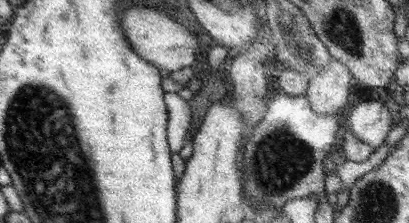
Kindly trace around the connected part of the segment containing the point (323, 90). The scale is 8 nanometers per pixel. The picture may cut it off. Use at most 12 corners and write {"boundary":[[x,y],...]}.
{"boundary":[[331,58],[308,80],[304,96],[316,116],[345,108],[354,82]]}

